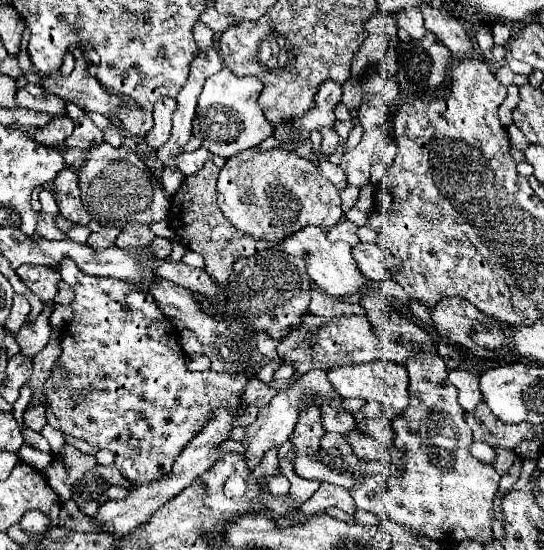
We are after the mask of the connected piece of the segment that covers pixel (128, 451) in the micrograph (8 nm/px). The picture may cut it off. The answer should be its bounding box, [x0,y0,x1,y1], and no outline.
[45,259,247,487]

